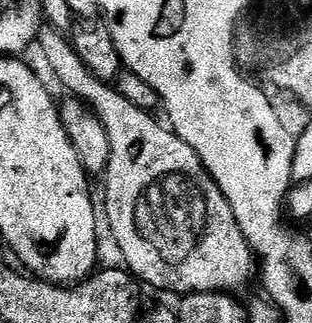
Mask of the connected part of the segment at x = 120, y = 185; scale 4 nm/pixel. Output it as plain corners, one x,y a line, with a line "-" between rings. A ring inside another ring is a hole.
43,28
39,32
37,46
43,49
43,58
47,61
48,68
59,77
60,84
71,93
68,95
74,96
78,101
90,107
93,113
101,120
101,124
109,136
109,164
105,171
105,179
107,178
107,203
105,203
105,209
109,216
109,224
113,228
113,236
123,253
126,269
134,274
140,283
146,284
148,282
149,285
156,286
159,290
172,290
173,293
179,294
178,296
239,292
235,290
241,289
251,278
251,262
253,266
251,248
247,245
245,236
233,216
233,208
229,208
225,196
220,192
217,183
211,179
210,174
207,173
206,168
203,166
203,161
197,156
197,152
193,152
193,148
189,148
189,144
185,144
185,140
178,138
175,131
164,125
162,121
159,123
157,119
151,118
155,116
152,116
148,111
129,104
129,100
125,100
125,96
121,96
121,92
114,85
97,80
97,76
93,76
93,72
89,72
89,68
85,68
85,64
81,64
81,56
77,56
74,45
68,39
66,42
65,39
67,38
58,30

